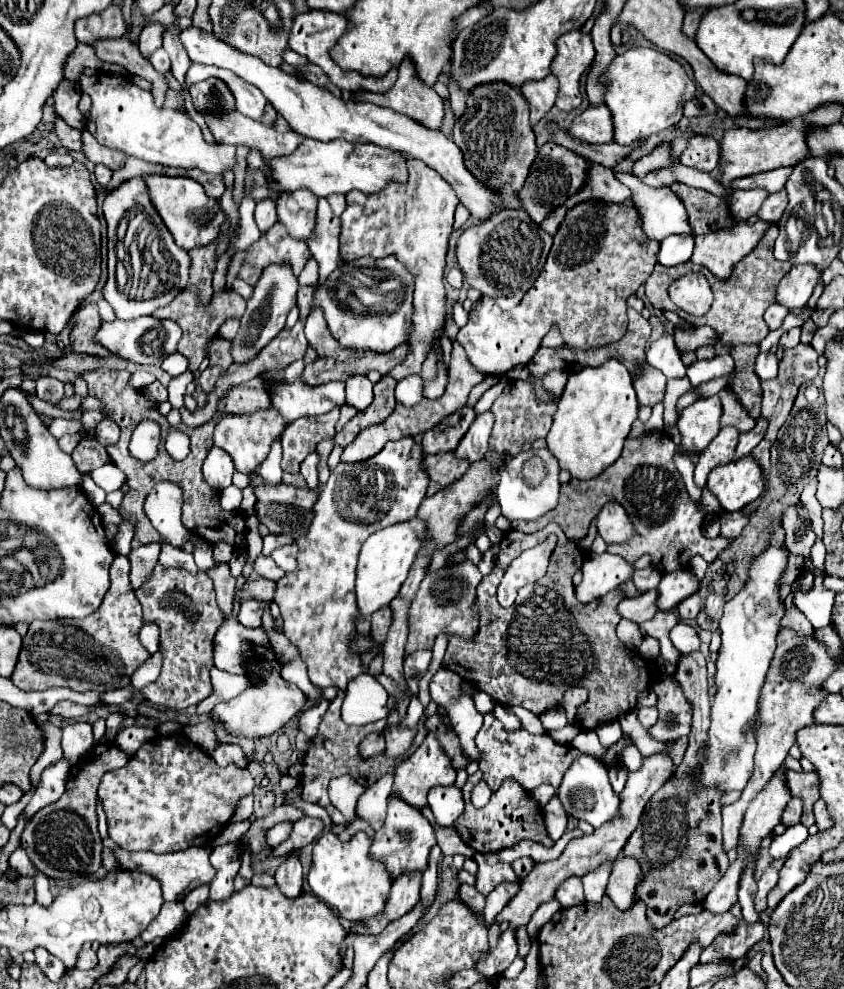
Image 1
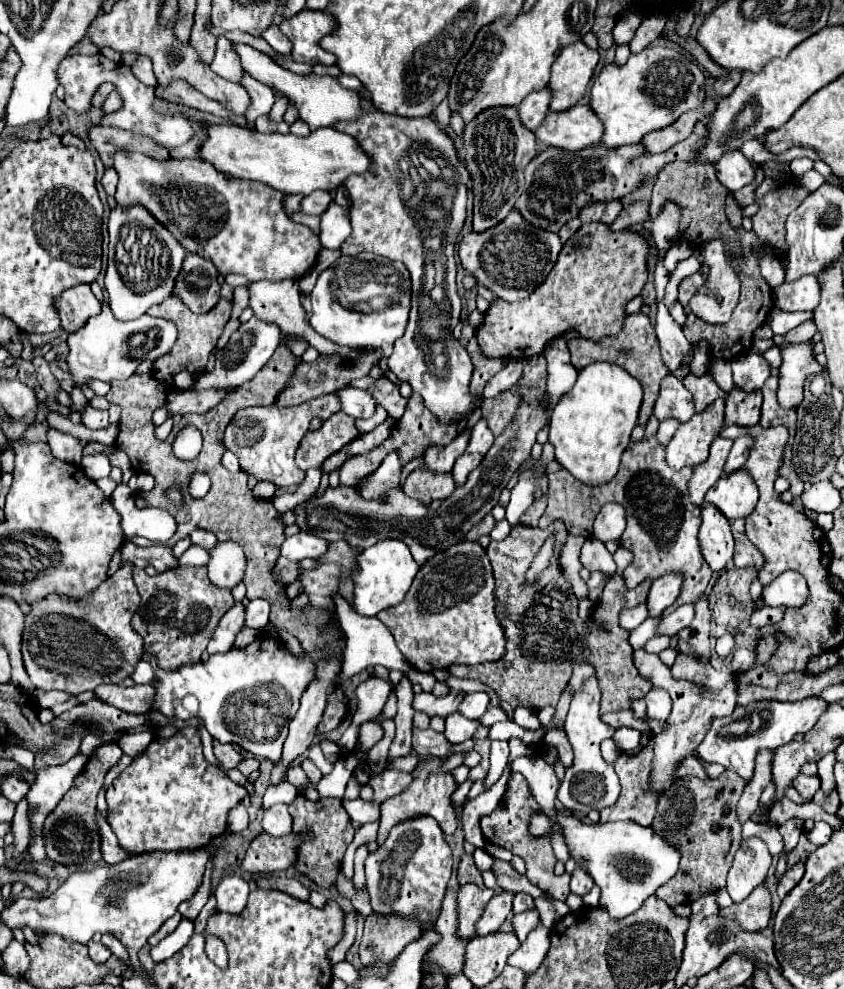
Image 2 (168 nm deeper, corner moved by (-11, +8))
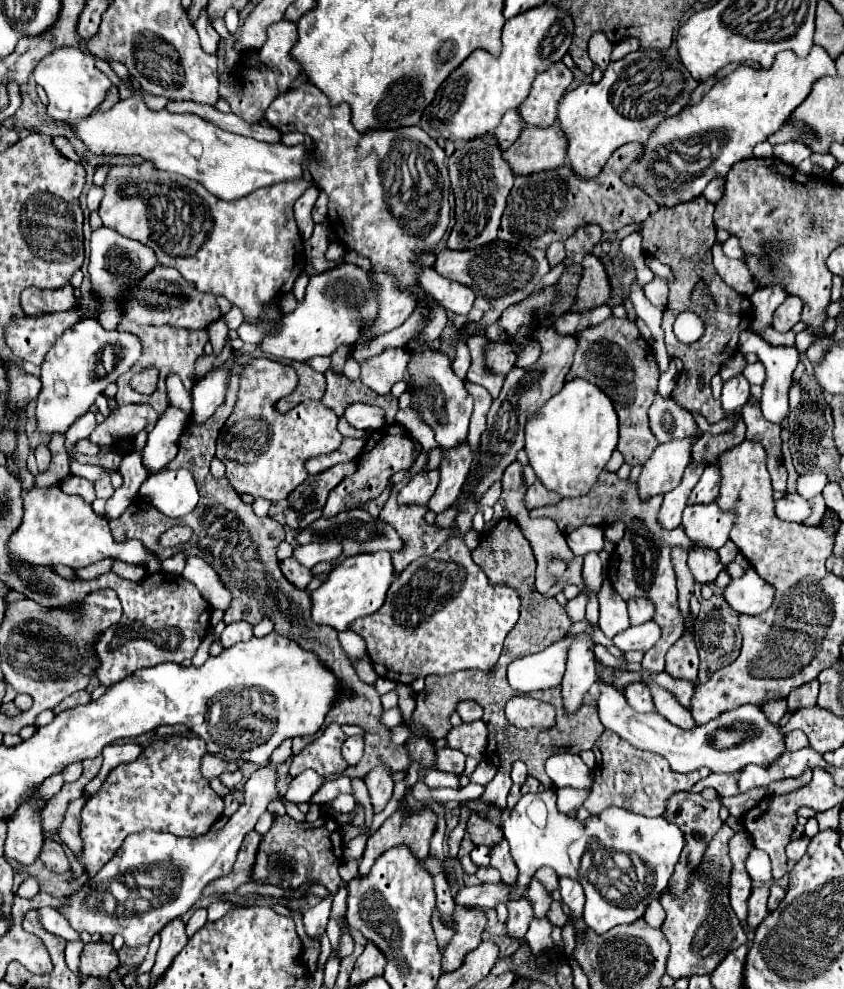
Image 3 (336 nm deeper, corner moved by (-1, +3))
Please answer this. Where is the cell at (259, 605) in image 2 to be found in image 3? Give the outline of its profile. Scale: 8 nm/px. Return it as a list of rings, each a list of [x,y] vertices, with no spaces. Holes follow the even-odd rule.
[[[238,621],[238,623],[226,625],[226,629],[220,635],[220,643],[224,649],[228,649],[238,641],[248,641],[250,637],[252,637],[252,625],[246,621]]]

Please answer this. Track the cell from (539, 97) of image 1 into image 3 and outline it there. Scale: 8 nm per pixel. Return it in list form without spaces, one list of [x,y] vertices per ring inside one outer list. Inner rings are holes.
[[[510,109],[510,111],[502,117],[500,125],[498,125],[498,127],[494,129],[494,133],[492,133],[492,135],[496,135],[496,141],[500,143],[500,151],[506,151],[506,149],[518,139],[522,127],[524,127],[524,121],[520,119],[518,111],[516,111],[516,109]]]

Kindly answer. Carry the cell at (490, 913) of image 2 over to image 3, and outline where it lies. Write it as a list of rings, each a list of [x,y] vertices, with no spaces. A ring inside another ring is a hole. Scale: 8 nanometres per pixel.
[[[454,907],[454,913],[448,919],[442,919],[444,927],[450,927],[452,921],[454,935],[442,953],[442,971],[450,973],[464,963],[464,957],[480,945],[480,935],[486,925],[486,915],[480,909]]]

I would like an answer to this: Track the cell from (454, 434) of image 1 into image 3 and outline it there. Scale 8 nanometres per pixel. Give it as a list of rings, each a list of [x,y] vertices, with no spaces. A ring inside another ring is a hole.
[[[438,469],[414,475],[412,481],[400,489],[398,503],[400,505],[426,505],[436,491],[438,479],[440,479]]]

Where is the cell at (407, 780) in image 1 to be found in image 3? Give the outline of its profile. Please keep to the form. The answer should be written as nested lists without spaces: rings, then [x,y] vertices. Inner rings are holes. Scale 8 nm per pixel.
[[[422,809],[418,815],[412,813],[404,817],[400,811],[394,811],[382,827],[368,839],[364,857],[358,865],[358,875],[366,877],[374,865],[374,861],[382,855],[382,851],[388,851],[398,845],[406,845],[420,863],[426,859],[430,849],[430,837],[436,829],[436,815],[430,809]]]

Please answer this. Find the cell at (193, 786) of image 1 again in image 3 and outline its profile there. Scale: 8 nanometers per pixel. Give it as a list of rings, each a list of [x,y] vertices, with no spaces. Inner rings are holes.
[[[170,735],[168,739],[150,743],[136,761],[118,765],[108,773],[102,787],[86,799],[80,813],[84,851],[76,855],[76,859],[84,865],[84,873],[90,881],[132,833],[152,829],[178,837],[198,837],[220,819],[224,801],[210,789],[208,779],[200,773],[200,759],[206,753],[202,739]]]

